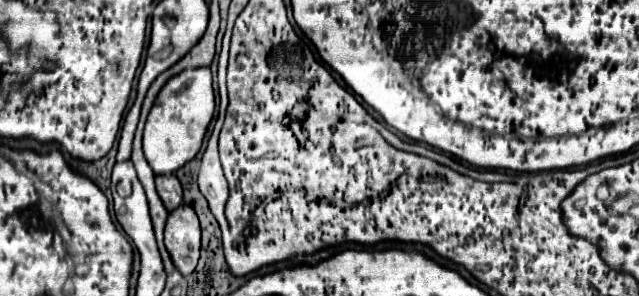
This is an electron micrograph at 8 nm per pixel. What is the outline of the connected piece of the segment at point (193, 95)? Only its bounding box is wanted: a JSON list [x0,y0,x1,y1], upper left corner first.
[144,68,214,174]

